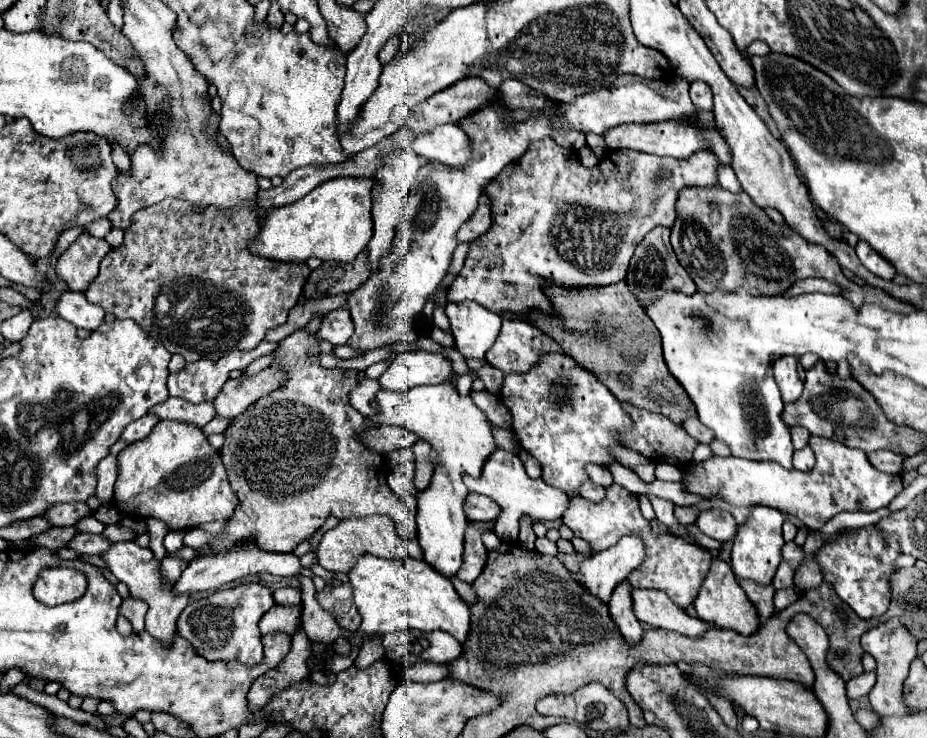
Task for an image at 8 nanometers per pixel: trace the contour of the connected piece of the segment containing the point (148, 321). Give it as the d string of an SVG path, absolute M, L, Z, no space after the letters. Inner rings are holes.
M165 198L163 202L159 204L153 204L141 212L137 212L137 216L133 216L135 222L131 228L125 230L125 244L119 248L119 250L113 250L106 254L100 264L100 271L91 282L88 290L85 292L87 300L94 304L103 304L105 312L113 312L117 318L133 318L137 324L141 324L149 334L153 334L155 340L159 340L161 344L165 344L165 348L171 352L171 354L181 354L187 362L193 362L193 360L201 360L201 358L209 358L209 360L217 360L221 358L223 354L235 350L249 350L249 348L255 348L265 332L269 328L275 328L279 324L283 324L287 320L287 312L297 304L299 300L299 294L303 290L303 280L309 276L309 268L305 264L293 264L293 262L277 262L277 260L269 260L269 258L263 258L263 256L257 256L249 250L249 242L253 238L259 236L259 222L257 222L257 216L253 210L233 210L233 212L221 212L217 208L207 208L207 212L193 212L191 204L185 202L185 200L175 200L175 198ZM159 296L165 296L167 302L169 302L169 310L167 314L159 314L157 312L157 298Z

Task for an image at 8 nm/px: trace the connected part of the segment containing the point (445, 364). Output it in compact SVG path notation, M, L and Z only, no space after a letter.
M409 350L399 354L379 378L383 390L403 392L421 384L439 384L451 376L451 362L433 352Z

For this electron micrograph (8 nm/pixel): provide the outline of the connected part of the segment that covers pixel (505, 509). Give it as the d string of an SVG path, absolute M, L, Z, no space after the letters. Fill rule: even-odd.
M497 448L483 464L481 476L473 478L469 474L463 476L465 486L469 488L469 492L477 492L477 494L485 494L491 500L495 500L497 504L501 504L501 520L495 524L495 534L499 536L499 540L513 540L517 542L517 534L519 534L519 518L521 516L531 516L535 522L539 520L557 520L563 516L565 506L569 506L569 496L549 484L545 484L541 478L531 480L525 474L523 462L519 460L517 454L507 452L503 448Z

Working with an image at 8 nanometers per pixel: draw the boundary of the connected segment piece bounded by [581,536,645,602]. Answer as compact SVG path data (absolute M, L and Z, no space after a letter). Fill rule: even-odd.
M623 536L613 548L591 554L581 564L583 584L601 600L609 602L613 588L625 580L645 558L641 536Z

